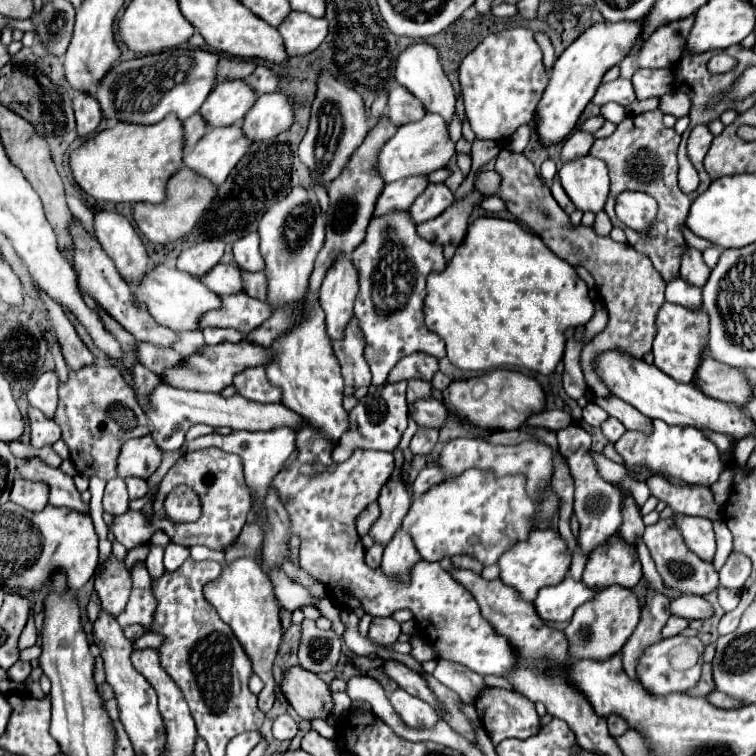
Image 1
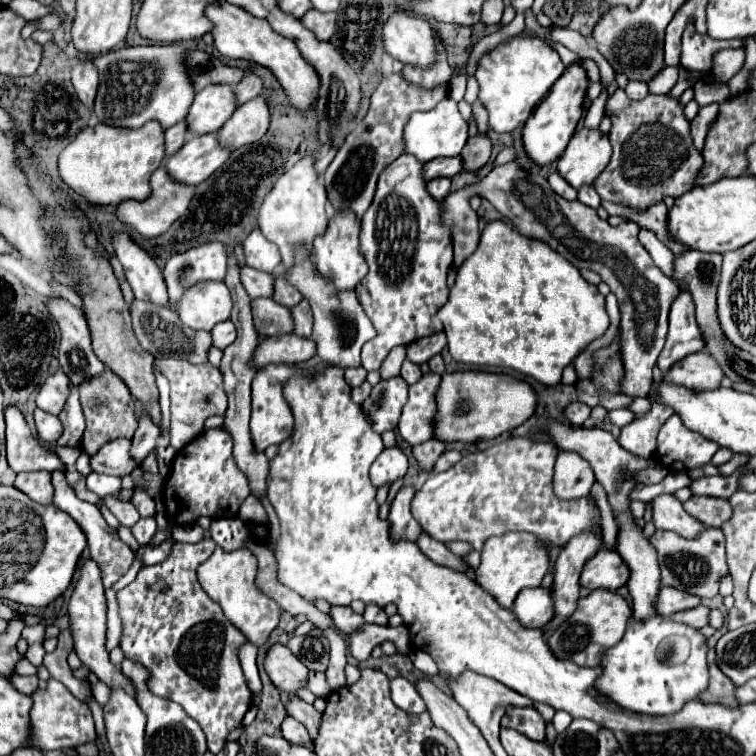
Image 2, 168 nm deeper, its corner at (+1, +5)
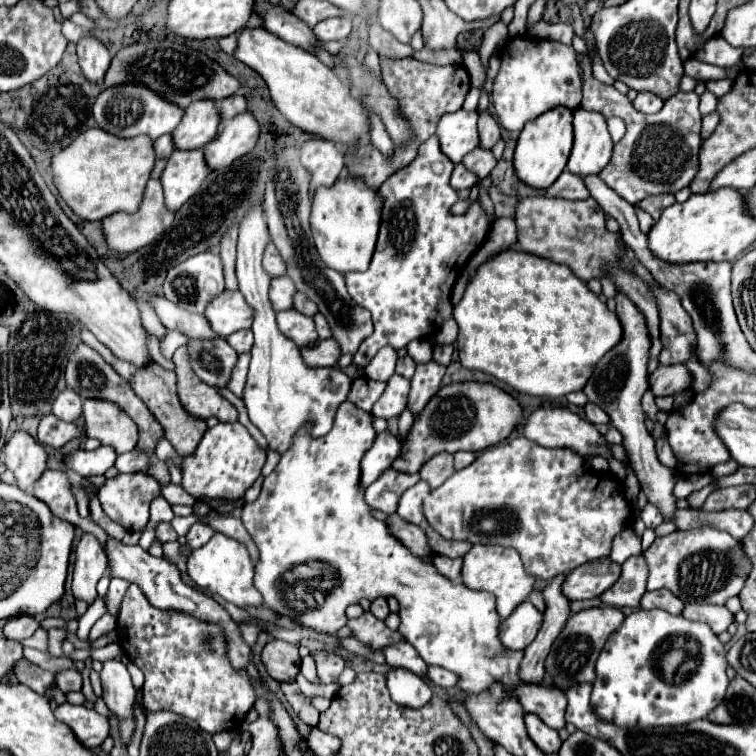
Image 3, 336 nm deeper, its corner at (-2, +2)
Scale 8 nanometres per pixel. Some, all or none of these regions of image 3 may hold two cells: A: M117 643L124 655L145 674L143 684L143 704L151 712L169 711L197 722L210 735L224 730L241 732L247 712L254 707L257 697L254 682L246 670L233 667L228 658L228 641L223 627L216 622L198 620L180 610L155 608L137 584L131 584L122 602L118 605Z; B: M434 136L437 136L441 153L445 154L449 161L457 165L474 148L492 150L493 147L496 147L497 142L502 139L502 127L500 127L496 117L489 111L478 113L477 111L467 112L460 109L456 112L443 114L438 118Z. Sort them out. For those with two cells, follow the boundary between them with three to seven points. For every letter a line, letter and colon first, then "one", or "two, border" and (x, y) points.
A: one
B: two, border (478, 113), (477, 130), (478, 146)

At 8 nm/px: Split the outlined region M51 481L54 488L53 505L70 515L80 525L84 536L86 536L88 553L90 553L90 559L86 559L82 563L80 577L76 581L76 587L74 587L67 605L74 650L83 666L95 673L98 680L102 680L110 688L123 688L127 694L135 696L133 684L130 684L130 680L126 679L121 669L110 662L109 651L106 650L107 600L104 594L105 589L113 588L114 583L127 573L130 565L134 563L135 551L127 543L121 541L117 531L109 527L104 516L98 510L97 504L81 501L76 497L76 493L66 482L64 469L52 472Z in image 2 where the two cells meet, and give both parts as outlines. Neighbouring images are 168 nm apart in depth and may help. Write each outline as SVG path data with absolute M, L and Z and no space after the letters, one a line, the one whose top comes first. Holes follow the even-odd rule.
M64 469L52 472L51 481L54 488L53 505L64 511L67 515L70 515L80 525L84 536L86 536L90 558L95 559L95 562L99 565L99 570L101 570L104 588L113 588L114 583L119 581L120 577L125 575L129 567L131 567L130 565L134 563L135 551L127 543L121 541L117 531L109 527L104 516L98 510L97 504L81 501L81 499L76 497L76 493L66 482Z
M86 559L82 563L80 569L80 577L76 581L76 587L72 591L72 596L67 605L70 631L74 639L74 650L77 653L83 666L95 673L98 680L106 683L110 688L123 688L127 694L135 696L133 684L130 680L126 679L121 669L118 669L110 662L108 656L109 651L106 650L106 595L104 594L105 588L103 586L103 579L99 565L95 559Z

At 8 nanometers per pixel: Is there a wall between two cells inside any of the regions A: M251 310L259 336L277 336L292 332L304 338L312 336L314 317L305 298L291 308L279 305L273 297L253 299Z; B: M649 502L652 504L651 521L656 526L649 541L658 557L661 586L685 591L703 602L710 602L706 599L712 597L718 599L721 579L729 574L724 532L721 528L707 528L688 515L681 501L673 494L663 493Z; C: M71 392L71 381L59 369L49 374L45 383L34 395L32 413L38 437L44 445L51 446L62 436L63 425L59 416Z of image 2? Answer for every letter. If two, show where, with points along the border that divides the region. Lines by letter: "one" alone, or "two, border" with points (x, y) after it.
A: two, border (291, 308), (290, 316), (293, 319), (293, 331)
B: two, border (707, 529), (693, 538), (687, 538), (669, 530), (656, 530)
C: two, border (34, 407), (39, 407), (58, 416)

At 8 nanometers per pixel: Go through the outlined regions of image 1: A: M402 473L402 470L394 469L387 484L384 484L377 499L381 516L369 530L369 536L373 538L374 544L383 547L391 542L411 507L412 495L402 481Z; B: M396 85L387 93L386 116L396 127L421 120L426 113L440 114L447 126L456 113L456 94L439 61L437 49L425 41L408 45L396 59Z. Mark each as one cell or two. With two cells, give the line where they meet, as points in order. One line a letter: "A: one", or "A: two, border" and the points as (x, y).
A: one
B: two, border (397, 84), (402, 85), (417, 98), (425, 113)

